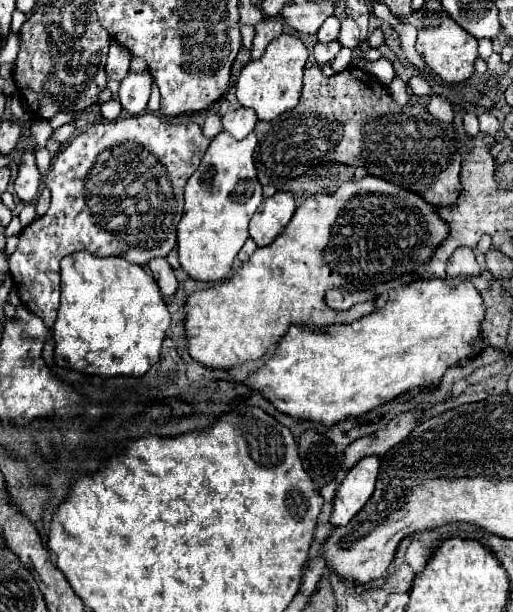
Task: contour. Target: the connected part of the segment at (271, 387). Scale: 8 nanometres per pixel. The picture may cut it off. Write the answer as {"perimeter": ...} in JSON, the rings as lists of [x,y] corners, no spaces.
{"perimeter":[[[438,277],[414,281],[412,285],[390,291],[388,303],[382,309],[348,325],[334,325],[316,331],[296,325],[290,327],[278,343],[274,357],[248,377],[248,385],[260,391],[280,413],[334,425],[346,417],[360,417],[400,393],[426,389],[438,383],[448,367],[472,355],[470,343],[480,335],[482,313],[482,297],[470,283],[452,287]]]}

